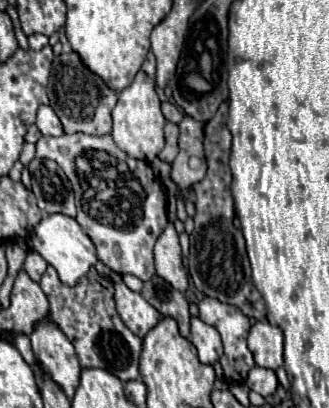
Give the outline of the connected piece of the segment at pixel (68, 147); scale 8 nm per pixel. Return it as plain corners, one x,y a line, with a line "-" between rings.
112,135
40,137
36,157
54,159
66,173
76,197
76,221
96,245
98,259
120,275
130,273
150,281
154,277
154,243
168,223
166,193
152,167
120,151

